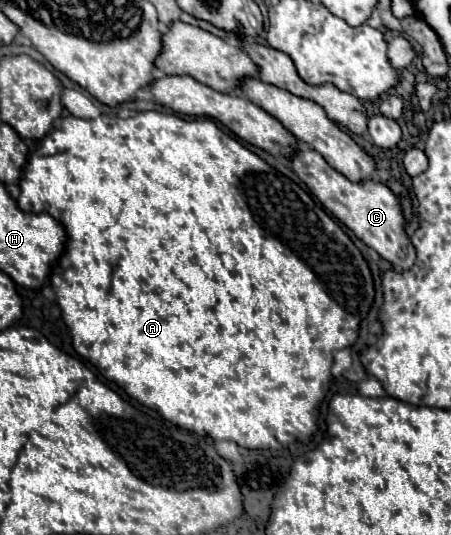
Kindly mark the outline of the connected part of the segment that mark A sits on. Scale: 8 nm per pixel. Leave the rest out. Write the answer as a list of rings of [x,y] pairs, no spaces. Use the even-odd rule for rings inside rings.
[[[143,111],[127,119],[109,115],[97,119],[67,115],[57,119],[23,165],[19,189],[17,207],[21,211],[47,213],[65,227],[67,243],[51,271],[51,289],[69,327],[73,349],[91,361],[105,379],[115,381],[131,399],[157,411],[173,425],[213,441],[229,439],[245,449],[279,449],[295,439],[309,441],[313,437],[317,409],[331,381],[333,353],[355,343],[359,323],[367,317],[375,291],[359,249],[295,181],[245,149],[211,119],[185,121],[169,113]]]

